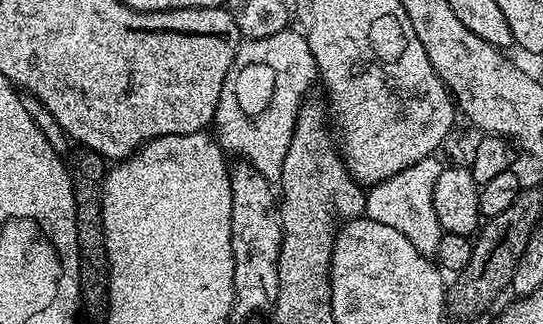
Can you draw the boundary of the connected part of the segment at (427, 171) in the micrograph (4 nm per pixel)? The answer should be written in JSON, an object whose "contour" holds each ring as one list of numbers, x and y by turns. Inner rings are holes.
{"contour":[[432,155,420,159,419,163,414,163,406,170,399,171,398,174,372,186,365,195,364,216,379,223,387,223,387,227,395,227,399,235,407,235,407,239,411,239,411,244,426,255,435,253,443,234,439,219,435,219,433,207,435,179,439,179,443,168,443,162,439,157]]}

